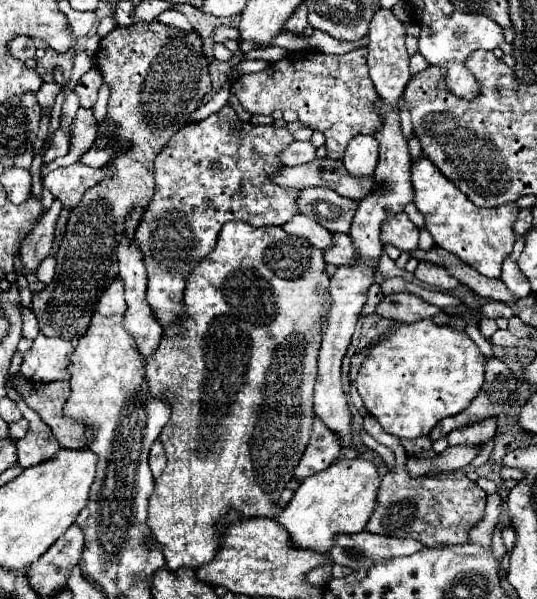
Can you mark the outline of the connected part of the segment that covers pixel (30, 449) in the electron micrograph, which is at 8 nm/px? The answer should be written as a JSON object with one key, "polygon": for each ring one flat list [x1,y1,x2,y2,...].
{"polygon":[[17,402,23,410,23,416,29,420,29,432,25,438,17,442,19,450,19,466,29,468,39,462,45,462,47,458,53,458,59,450,59,444,55,442,55,436,51,434,51,428,43,424,39,414,35,414,31,408,25,406,25,402]]}

